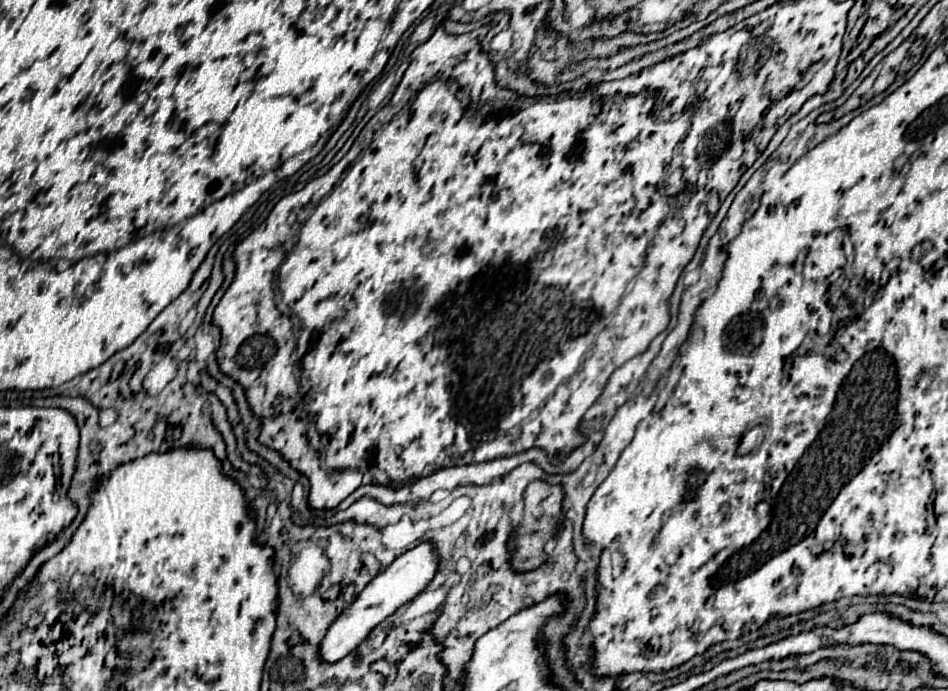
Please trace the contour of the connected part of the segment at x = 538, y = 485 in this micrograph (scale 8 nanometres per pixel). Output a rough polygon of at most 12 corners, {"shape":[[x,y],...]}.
{"shape":[[535,480],[515,530],[515,570],[547,560],[563,516],[563,486]]}

